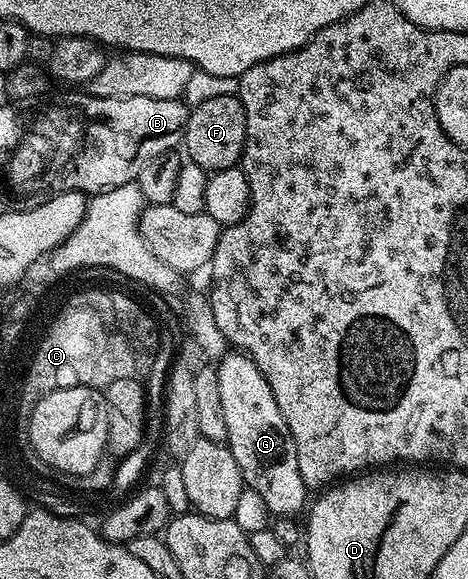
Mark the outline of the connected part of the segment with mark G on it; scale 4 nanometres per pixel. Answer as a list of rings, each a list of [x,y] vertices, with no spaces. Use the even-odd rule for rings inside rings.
[[[245,352],[226,353],[216,369],[220,380],[220,404],[228,424],[225,443],[232,456],[236,456],[236,464],[240,464],[243,483],[256,492],[260,500],[264,500],[271,515],[301,515],[308,502],[308,487],[300,476],[300,464],[296,464],[292,432],[288,432],[288,424],[284,424],[280,408],[276,408],[276,396],[272,396],[268,380],[264,380],[260,368],[256,368]]]

